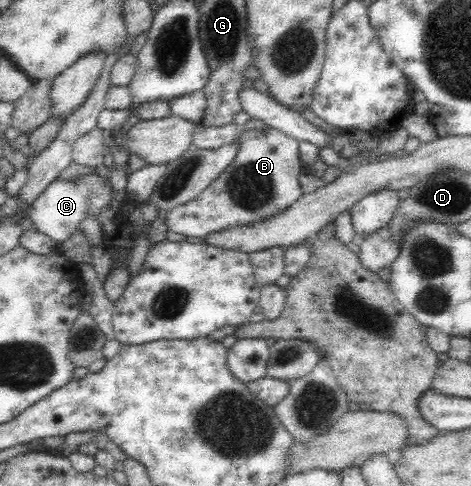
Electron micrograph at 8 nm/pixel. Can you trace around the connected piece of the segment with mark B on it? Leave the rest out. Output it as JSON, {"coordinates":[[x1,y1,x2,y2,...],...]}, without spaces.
{"coordinates":[[253,124,240,128,238,148,231,163,195,199,176,205,172,210,167,211,164,220,167,231,183,236,203,237,212,231,219,231,235,224,248,224,253,220,286,210,303,194,298,182,298,173,303,167,298,156,298,143,296,139,272,127]]}

